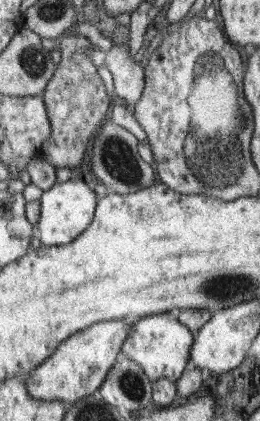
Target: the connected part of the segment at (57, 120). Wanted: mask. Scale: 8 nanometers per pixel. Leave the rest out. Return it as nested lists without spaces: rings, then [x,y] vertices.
[[[65,35],[59,41],[45,43],[49,47],[59,43],[62,61],[55,67],[55,73],[42,95],[51,133],[50,138],[43,142],[41,156],[57,168],[76,170],[84,161],[88,142],[106,119],[110,100],[97,68],[89,59],[92,44],[86,37]]]

